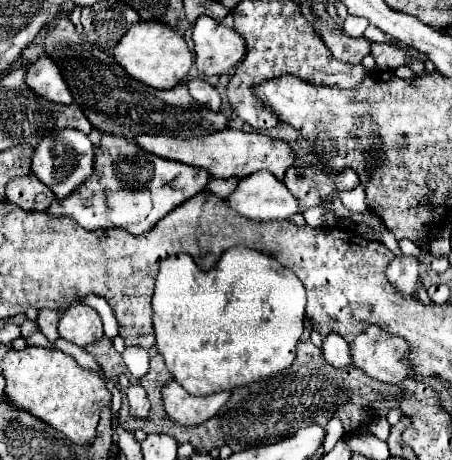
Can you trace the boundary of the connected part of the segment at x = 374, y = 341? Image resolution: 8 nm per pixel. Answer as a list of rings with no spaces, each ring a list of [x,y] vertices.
[[[370,326],[370,330],[354,338],[350,344],[350,354],[352,364],[378,382],[398,384],[410,374],[410,368],[404,362],[406,342],[384,334],[376,326]]]

